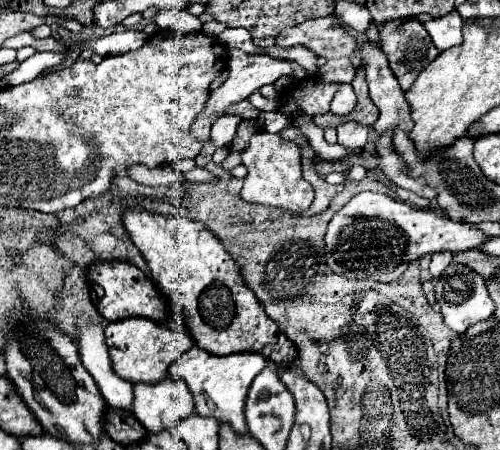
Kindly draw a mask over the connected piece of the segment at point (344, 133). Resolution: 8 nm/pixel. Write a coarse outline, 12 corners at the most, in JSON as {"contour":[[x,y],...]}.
{"contour":[[355,123],[337,127],[339,143],[365,147],[369,127]]}

